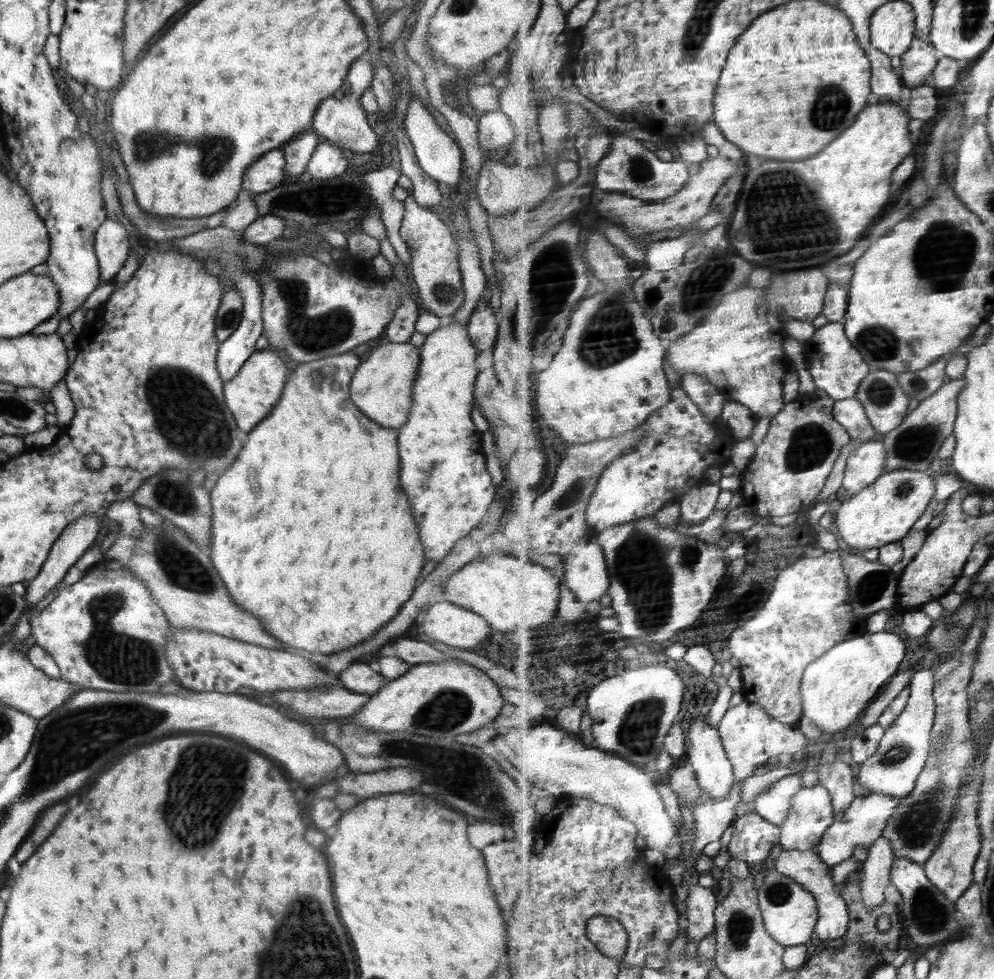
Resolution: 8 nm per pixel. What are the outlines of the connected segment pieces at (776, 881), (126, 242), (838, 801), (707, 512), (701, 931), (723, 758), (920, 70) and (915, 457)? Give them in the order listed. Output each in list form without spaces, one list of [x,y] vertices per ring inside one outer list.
[[[770,869],[759,889],[759,901],[768,932],[784,946],[798,946],[812,942],[819,923],[819,901],[798,881],[776,869]]]
[[[107,218],[96,229],[94,250],[99,262],[101,283],[112,282],[124,266],[133,244],[119,221]]]
[[[840,759],[830,765],[820,765],[818,769],[820,783],[830,790],[835,803],[835,811],[846,812],[856,796],[856,776],[850,764]]]
[[[705,481],[679,500],[683,523],[701,525],[716,513],[722,488],[718,483]]]
[[[690,873],[680,882],[673,885],[684,885],[688,889],[689,897],[687,901],[688,917],[690,921],[688,940],[697,942],[699,945],[710,934],[717,929],[717,915],[720,903],[716,892],[700,885],[692,885]]]
[[[708,715],[695,720],[689,731],[691,747],[688,750],[689,765],[695,769],[703,792],[708,793],[716,802],[724,800],[733,792],[735,764],[730,760],[721,732],[709,720]]]
[[[917,38],[912,49],[902,56],[905,85],[911,90],[925,86],[928,76],[935,72],[940,61],[936,46],[928,39]]]
[[[968,379],[952,380],[946,383],[934,396],[921,402],[896,431],[888,433],[885,445],[888,449],[888,460],[885,473],[900,469],[925,471],[932,466],[931,462],[939,458],[943,444],[955,434],[959,417],[959,398],[968,386]]]

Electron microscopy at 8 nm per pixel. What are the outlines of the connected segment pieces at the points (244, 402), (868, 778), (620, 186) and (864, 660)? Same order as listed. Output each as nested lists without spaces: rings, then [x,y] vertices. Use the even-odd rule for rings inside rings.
[[[256,350],[230,380],[223,383],[223,395],[228,410],[242,432],[250,432],[262,419],[266,418],[278,402],[290,370],[282,362],[276,350]]]
[[[935,667],[915,671],[912,694],[907,710],[887,729],[878,752],[861,767],[859,782],[869,792],[882,792],[890,796],[904,798],[915,792],[919,776],[923,774],[931,757],[933,732],[937,721],[937,700],[934,683]]]
[[[610,132],[613,138],[612,151],[606,155],[606,159],[599,162],[597,168],[597,189],[605,192],[620,192],[639,198],[641,203],[659,202],[682,192],[691,181],[690,163],[704,163],[709,160],[708,142],[701,133],[679,143],[682,161],[666,162],[660,159],[657,151],[646,148],[650,143],[628,137],[628,135],[616,135]]]
[[[894,632],[856,634],[851,640],[832,648],[811,664],[803,681],[803,714],[822,731],[836,733],[848,730],[864,718],[872,700],[882,686],[898,674],[907,659],[907,642]]]

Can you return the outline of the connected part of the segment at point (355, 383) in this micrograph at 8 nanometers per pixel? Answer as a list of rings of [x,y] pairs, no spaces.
[[[389,342],[379,346],[358,365],[350,383],[350,398],[367,418],[384,428],[400,428],[408,420],[413,384],[421,358],[419,348],[410,342]]]

